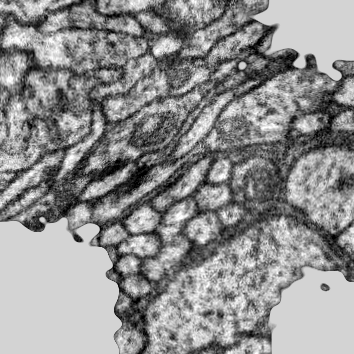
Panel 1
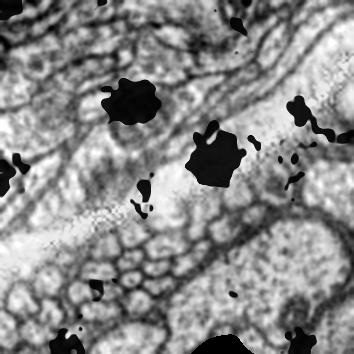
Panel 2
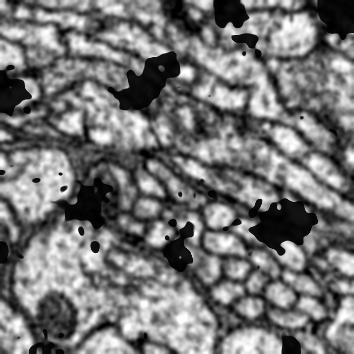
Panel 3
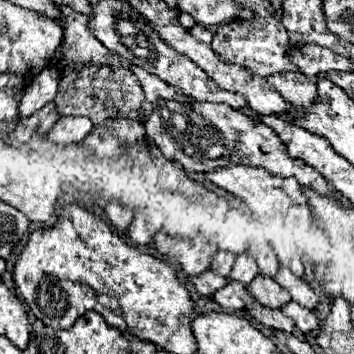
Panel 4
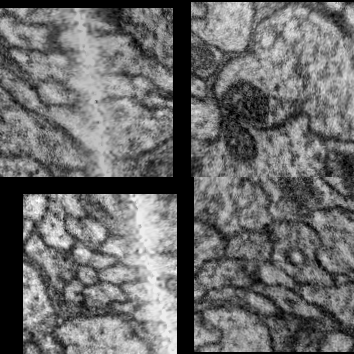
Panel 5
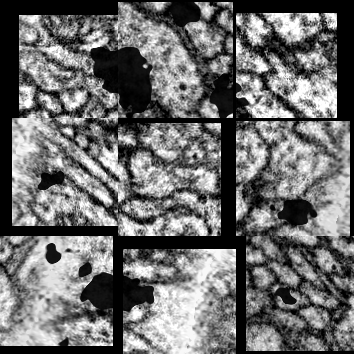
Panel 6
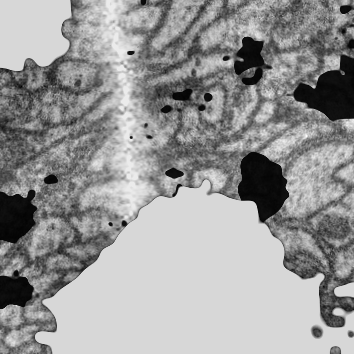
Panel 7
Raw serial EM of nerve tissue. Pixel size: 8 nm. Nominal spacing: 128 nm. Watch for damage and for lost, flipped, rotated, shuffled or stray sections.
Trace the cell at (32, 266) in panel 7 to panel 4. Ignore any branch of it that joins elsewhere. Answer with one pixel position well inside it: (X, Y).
(265, 261)

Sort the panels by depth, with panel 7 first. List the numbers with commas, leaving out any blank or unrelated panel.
7, 5, 6, 4, 3, 1, 2

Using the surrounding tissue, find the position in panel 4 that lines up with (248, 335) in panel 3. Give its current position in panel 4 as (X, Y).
(220, 327)

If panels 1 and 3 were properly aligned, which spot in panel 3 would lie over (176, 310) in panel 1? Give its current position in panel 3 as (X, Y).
(181, 314)

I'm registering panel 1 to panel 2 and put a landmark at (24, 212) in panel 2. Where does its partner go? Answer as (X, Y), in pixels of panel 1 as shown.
(36, 206)

